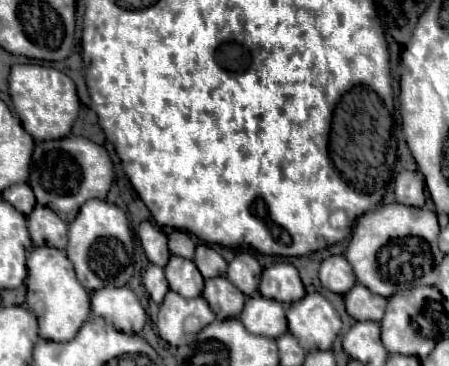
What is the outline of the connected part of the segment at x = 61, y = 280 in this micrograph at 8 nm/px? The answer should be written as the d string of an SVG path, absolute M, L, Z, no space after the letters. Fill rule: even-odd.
M52 246L34 248L28 254L28 278L26 278L25 306L38 318L40 336L54 342L68 342L78 334L80 326L88 320L90 314L90 296L74 274L74 266L68 260L64 250Z

